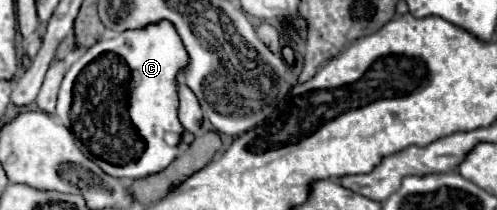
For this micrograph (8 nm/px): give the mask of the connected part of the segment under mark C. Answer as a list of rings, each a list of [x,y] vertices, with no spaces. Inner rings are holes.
[[[161,20],[141,30],[125,30],[111,40],[101,40],[95,46],[87,48],[81,58],[69,68],[61,84],[61,96],[57,104],[71,102],[69,118],[71,132],[83,144],[83,148],[91,154],[93,162],[101,166],[103,172],[117,178],[139,180],[151,174],[165,170],[177,156],[177,148],[165,142],[167,134],[177,132],[181,136],[183,126],[177,118],[179,106],[179,76],[187,68],[189,56],[187,50],[169,20]]]

